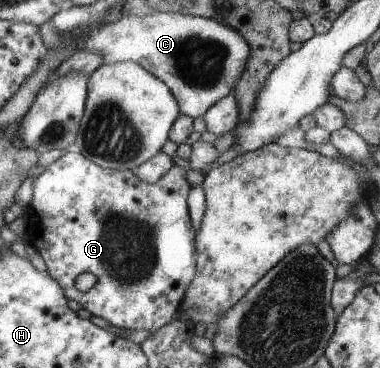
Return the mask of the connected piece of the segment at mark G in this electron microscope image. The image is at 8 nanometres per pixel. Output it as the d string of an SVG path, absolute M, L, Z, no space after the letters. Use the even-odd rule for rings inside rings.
M66 153L55 162L52 162L42 171L40 176L34 181L31 199L27 206L28 219L28 242L38 251L42 257L46 270L50 278L56 281L60 288L64 291L64 296L67 300L78 302L81 308L90 312L91 315L100 316L106 320L112 327L119 327L125 330L148 330L155 331L161 326L168 324L175 316L175 312L180 304L180 299L183 297L185 288L192 280L195 273L195 248L194 248L194 230L190 226L190 218L188 217L188 208L186 207L186 194L190 185L186 182L185 172L188 169L181 168L177 165L172 165L172 168L159 178L155 183L142 182L133 172L117 171L112 169L103 169L91 163L90 160L84 158L82 153ZM82 272L91 272L95 277L94 285L87 292L80 292L74 287L74 278Z

